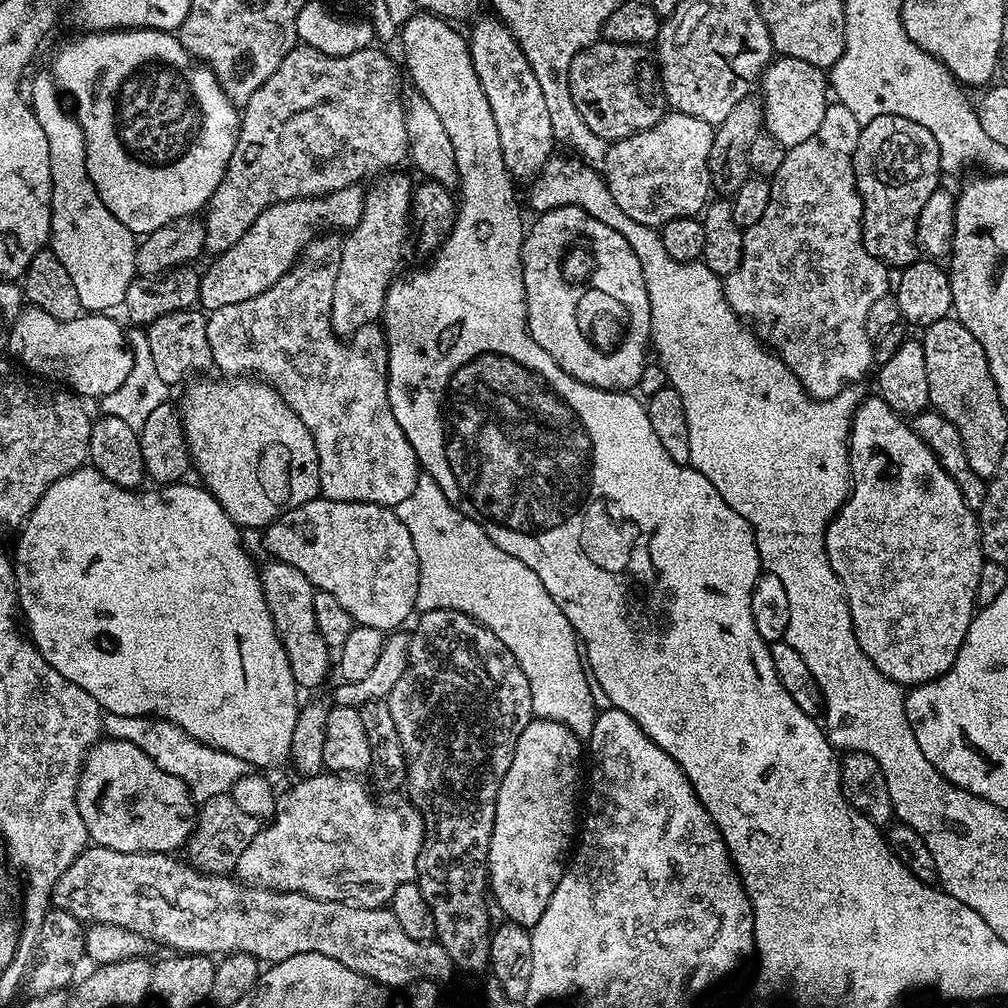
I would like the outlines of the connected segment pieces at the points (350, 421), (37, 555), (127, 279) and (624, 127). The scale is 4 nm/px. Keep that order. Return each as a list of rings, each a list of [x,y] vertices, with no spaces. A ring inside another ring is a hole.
[[[324,234],[314,239],[300,253],[298,259],[288,269],[285,276],[278,278],[278,282],[274,282],[274,286],[270,286],[270,290],[258,294],[258,298],[250,298],[246,302],[238,302],[234,306],[222,306],[218,310],[207,313],[206,335],[212,351],[212,363],[216,368],[220,367],[222,371],[229,372],[232,375],[229,377],[232,378],[239,377],[241,374],[255,374],[257,377],[263,378],[285,400],[290,406],[290,410],[294,410],[294,414],[298,414],[298,418],[302,418],[306,430],[310,430],[310,434],[314,438],[314,446],[318,454],[321,497],[341,500],[342,502],[395,506],[401,504],[403,500],[410,496],[416,485],[417,478],[422,475],[422,469],[420,463],[416,461],[416,455],[406,438],[406,434],[402,434],[402,426],[398,426],[398,418],[394,418],[394,410],[390,406],[390,398],[388,397],[388,345],[383,327],[379,323],[362,326],[347,343],[332,331],[331,315],[332,299],[334,298],[334,278],[338,274],[338,266],[340,265],[342,240],[339,235],[337,237],[326,235]]]
[[[91,466],[79,468],[62,478],[58,478],[58,482],[51,484],[42,494],[42,498],[32,507],[32,513],[29,514],[18,532],[20,537],[16,540],[16,552],[14,551],[18,608],[22,613],[23,623],[24,620],[28,623],[28,628],[26,627],[27,635],[30,637],[31,643],[35,644],[36,649],[42,654],[42,658],[46,658],[50,662],[50,666],[54,666],[54,670],[58,670],[58,674],[62,674],[62,678],[66,678],[70,682],[74,682],[74,686],[86,690],[86,694],[90,694],[90,698],[98,701],[105,713],[113,712],[114,714],[126,714],[127,716],[150,716],[169,720],[171,724],[177,724],[182,730],[186,730],[186,734],[190,734],[198,742],[202,742],[211,748],[222,750],[226,754],[234,754],[238,758],[242,758],[253,769],[268,770],[264,768],[270,767],[271,764],[280,764],[283,760],[285,763],[290,757],[290,738],[294,738],[294,726],[296,725],[296,713],[298,711],[298,703],[296,704],[298,689],[294,682],[294,674],[290,674],[290,660],[286,658],[286,650],[282,646],[280,635],[276,632],[274,622],[270,618],[270,610],[264,601],[264,591],[260,585],[258,564],[256,568],[255,562],[248,557],[247,550],[240,545],[239,534],[241,535],[241,533],[238,531],[238,526],[226,515],[222,510],[222,506],[218,506],[218,502],[208,493],[207,488],[197,486],[195,483],[193,483],[194,485],[188,483],[177,482],[156,486],[153,487],[153,492],[119,488],[117,484],[112,484],[99,470]]]
[[[47,71],[40,72],[33,78],[30,107],[32,113],[38,118],[38,126],[42,126],[42,134],[46,134],[46,146],[50,150],[50,178],[52,179],[52,234],[50,237],[50,249],[57,256],[58,261],[65,266],[66,273],[70,274],[70,279],[74,282],[75,289],[78,290],[78,297],[82,308],[89,313],[108,314],[113,311],[111,308],[119,309],[123,305],[126,298],[126,290],[130,286],[130,282],[137,279],[136,249],[138,247],[138,240],[129,228],[122,226],[122,222],[118,222],[118,218],[114,218],[114,214],[110,214],[110,210],[106,210],[102,198],[98,198],[98,190],[94,190],[94,182],[90,182],[88,171],[86,170],[86,138],[84,137],[84,131],[75,115],[69,109],[68,112],[64,109],[64,104],[60,99],[62,99],[62,96],[57,89],[56,82]]]
[[[603,38],[597,40],[589,48],[574,54],[568,71],[568,85],[570,98],[574,98],[574,106],[578,106],[578,114],[582,114],[586,126],[590,126],[590,130],[594,130],[594,134],[601,136],[605,142],[621,140],[646,130],[666,114],[666,101],[658,87],[658,68],[643,44],[615,44]]]

